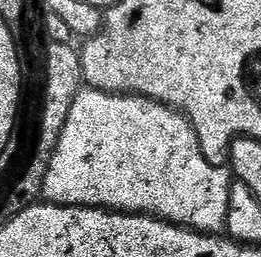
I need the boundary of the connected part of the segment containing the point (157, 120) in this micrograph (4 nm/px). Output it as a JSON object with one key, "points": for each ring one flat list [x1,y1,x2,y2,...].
{"points":[[82,91,74,99,72,117,66,119,55,154,48,158,46,201,49,205,110,207,114,213,142,213,182,223,185,229,220,231,226,207,230,207,233,180,225,167,208,165,200,156,198,135,175,109,162,107,158,101,129,99,122,93]]}

